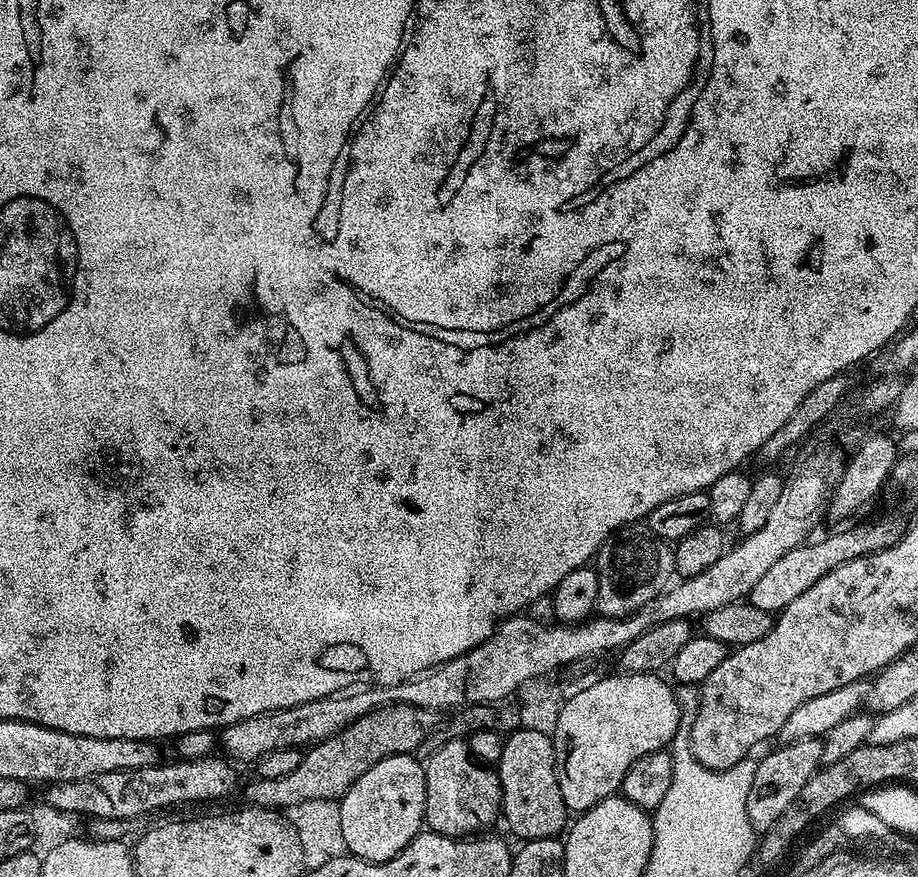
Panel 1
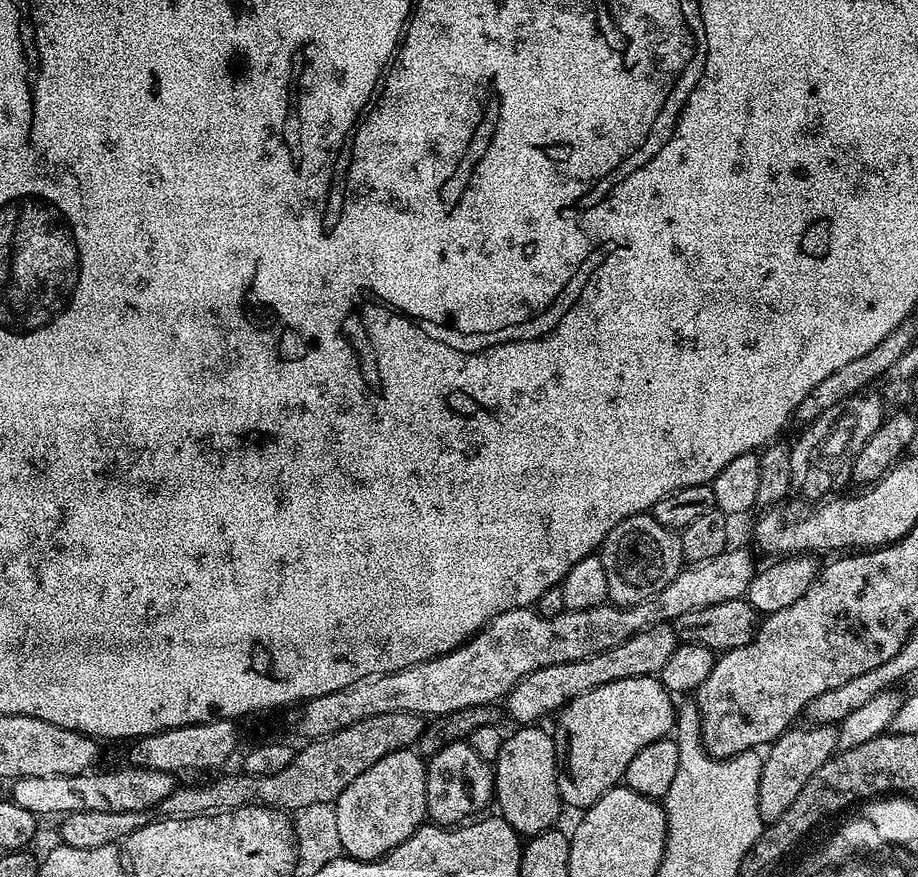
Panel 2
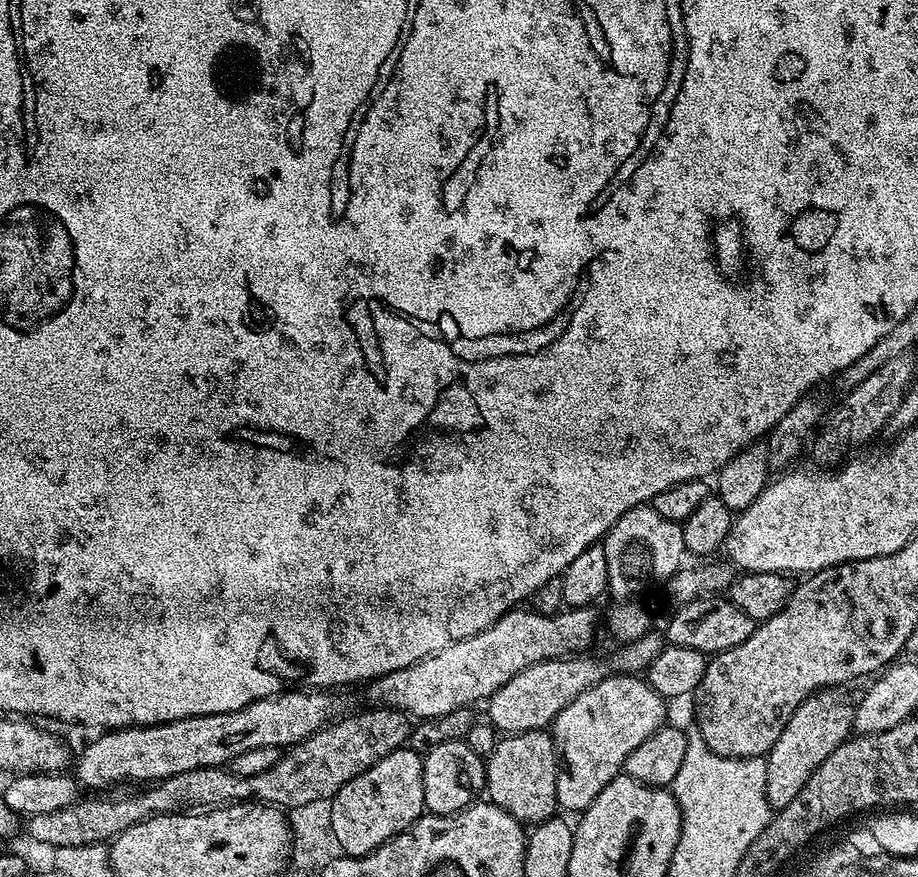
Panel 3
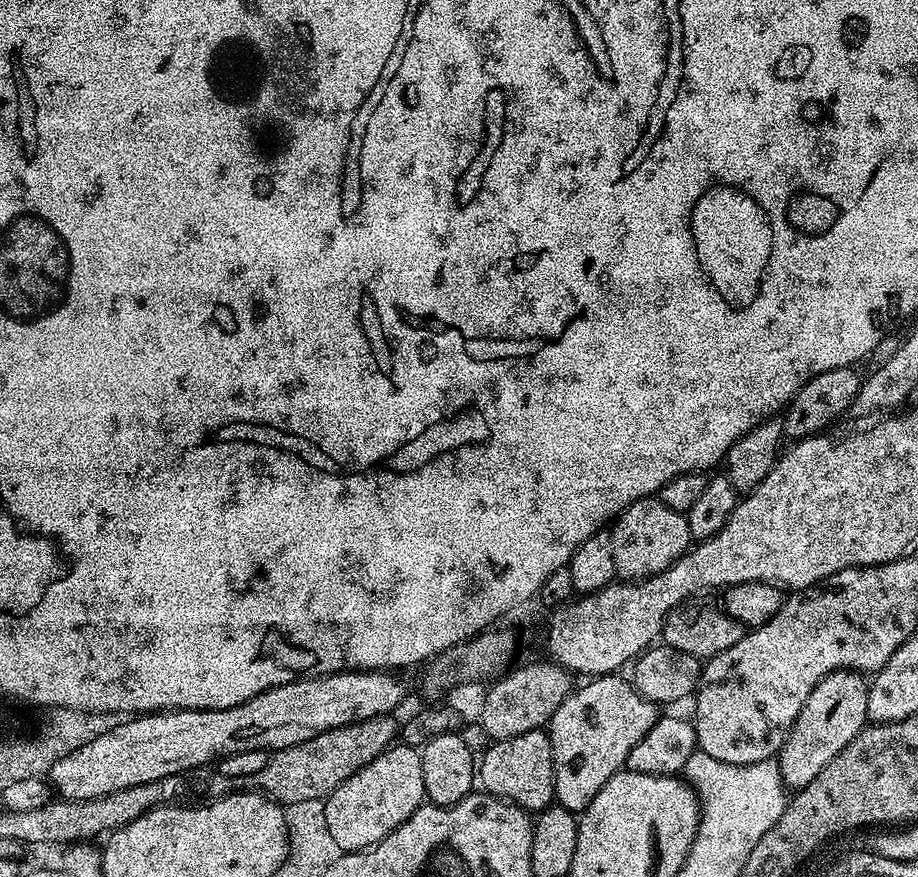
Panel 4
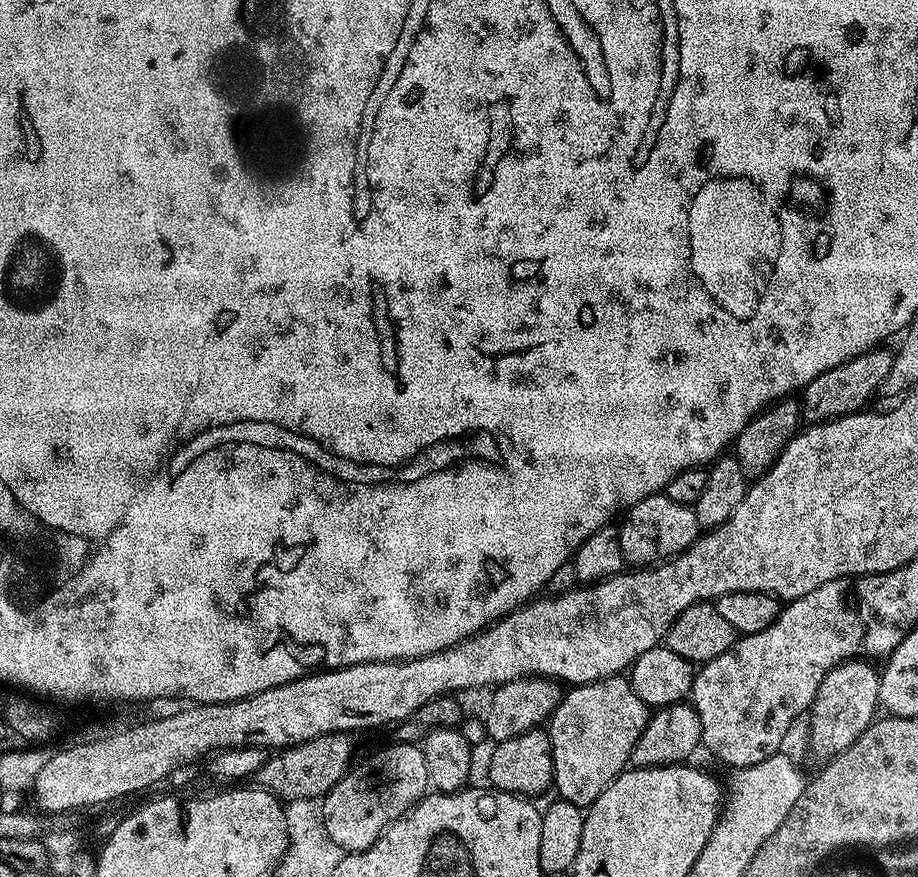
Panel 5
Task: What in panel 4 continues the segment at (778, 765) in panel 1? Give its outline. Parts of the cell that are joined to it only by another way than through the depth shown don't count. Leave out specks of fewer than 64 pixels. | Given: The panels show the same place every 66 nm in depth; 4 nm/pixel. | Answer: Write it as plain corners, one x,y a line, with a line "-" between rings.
832,672
814,690
802,706
798,718
788,731
788,737
780,747
778,763
785,789
799,790
810,786
822,766
834,759
839,752
846,750
850,742
869,723
868,719
868,684
858,672

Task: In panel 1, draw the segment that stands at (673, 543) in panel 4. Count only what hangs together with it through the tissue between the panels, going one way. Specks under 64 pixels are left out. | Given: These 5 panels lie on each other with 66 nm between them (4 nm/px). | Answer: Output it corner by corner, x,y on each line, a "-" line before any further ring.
643,523
625,526
610,536
594,557
598,578
596,612
602,616
628,616
634,610
646,606
673,583
673,545
654,535

